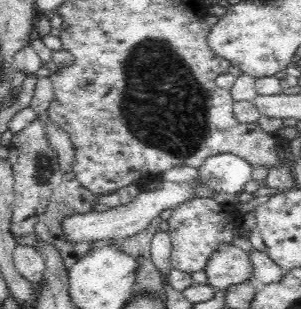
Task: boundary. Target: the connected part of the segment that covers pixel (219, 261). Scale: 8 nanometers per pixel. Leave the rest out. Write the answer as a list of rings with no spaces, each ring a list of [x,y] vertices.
[[[233,244],[217,246],[203,269],[209,285],[221,292],[252,281],[254,274],[249,255]]]

